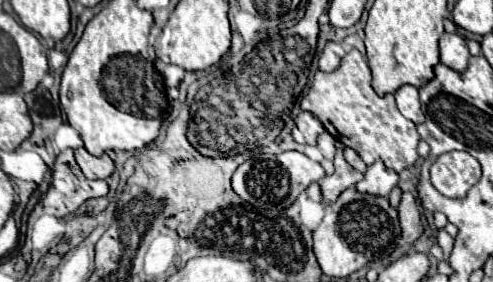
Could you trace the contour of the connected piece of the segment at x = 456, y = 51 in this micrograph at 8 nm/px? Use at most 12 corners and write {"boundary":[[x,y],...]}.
{"boundary":[[463,36],[439,38],[441,62],[455,72],[467,68],[469,50]]}

